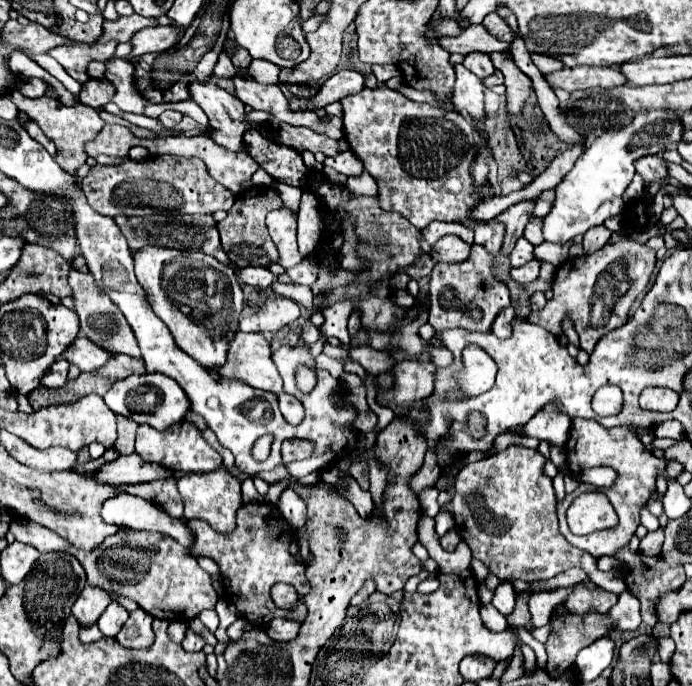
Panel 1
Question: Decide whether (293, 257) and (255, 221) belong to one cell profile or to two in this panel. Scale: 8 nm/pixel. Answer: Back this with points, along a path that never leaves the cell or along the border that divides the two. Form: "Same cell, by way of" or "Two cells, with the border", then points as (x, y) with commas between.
Two cells, with the border (278, 263), (279, 252), (271, 239), (266, 224), (266, 216), (283, 205)

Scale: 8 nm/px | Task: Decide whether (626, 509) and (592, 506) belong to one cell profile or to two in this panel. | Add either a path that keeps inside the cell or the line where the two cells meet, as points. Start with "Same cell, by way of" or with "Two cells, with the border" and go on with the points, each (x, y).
Two cells, with the border (589, 534), (595, 533), (596, 530), (615, 528), (618, 525), (618, 515), (613, 504), (604, 493), (597, 490)

